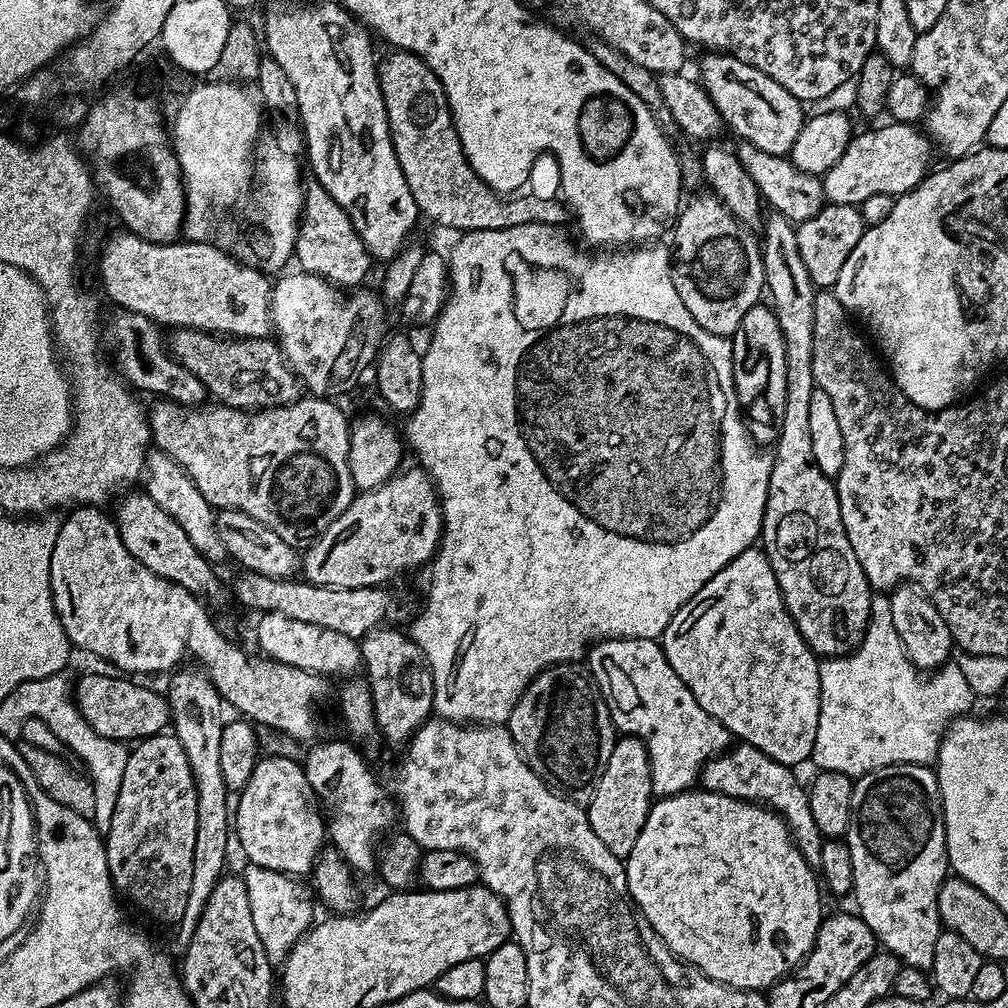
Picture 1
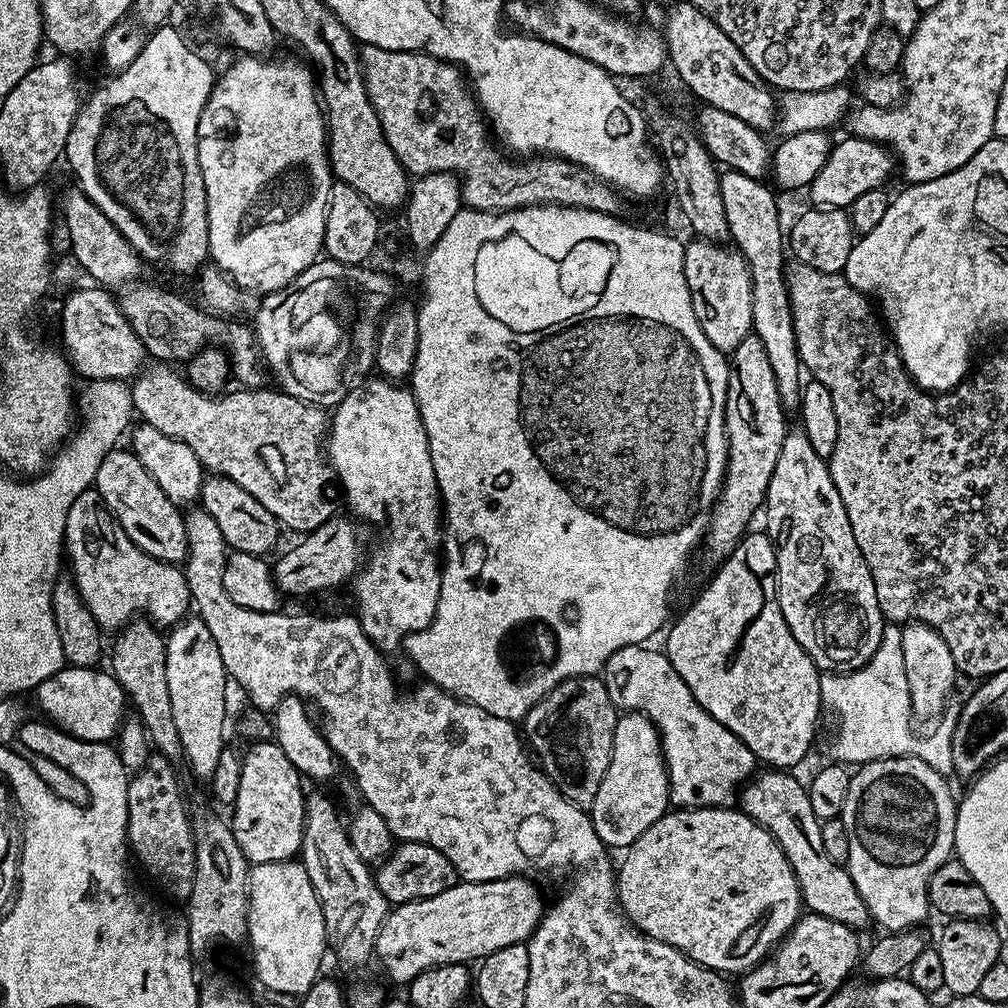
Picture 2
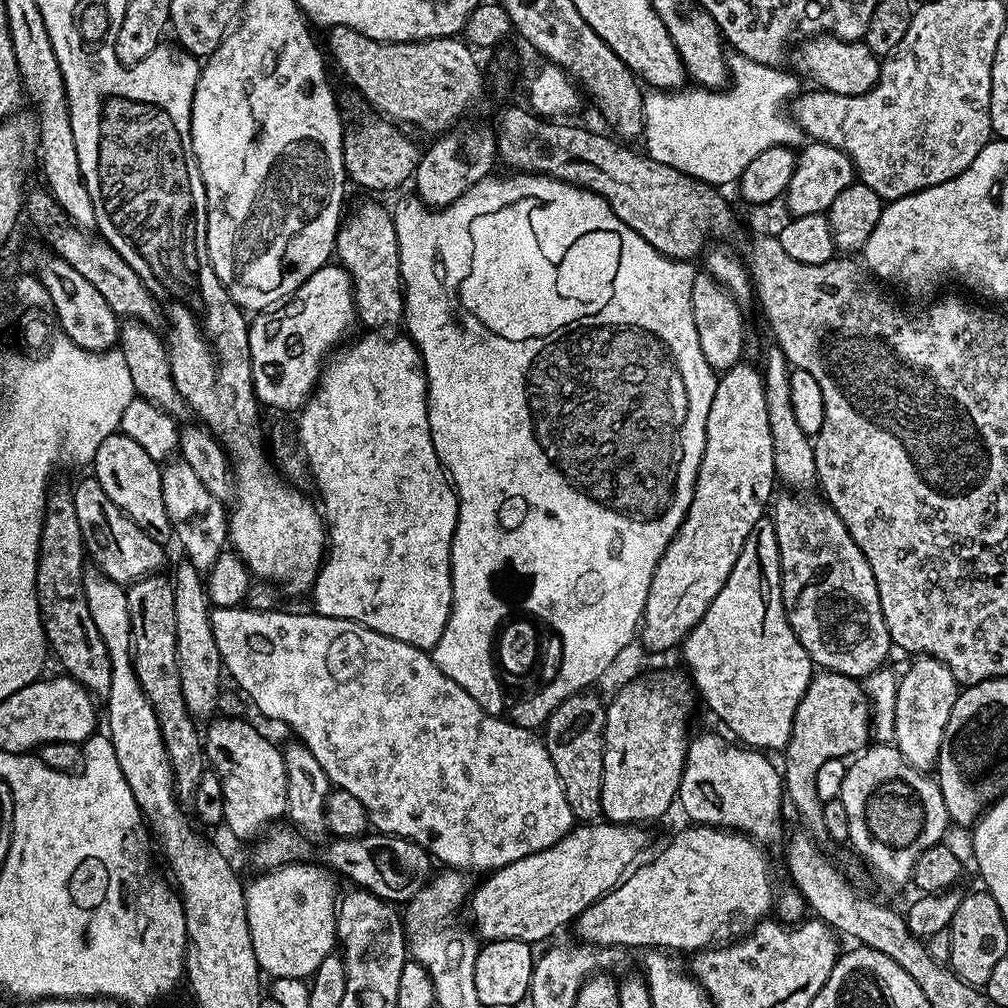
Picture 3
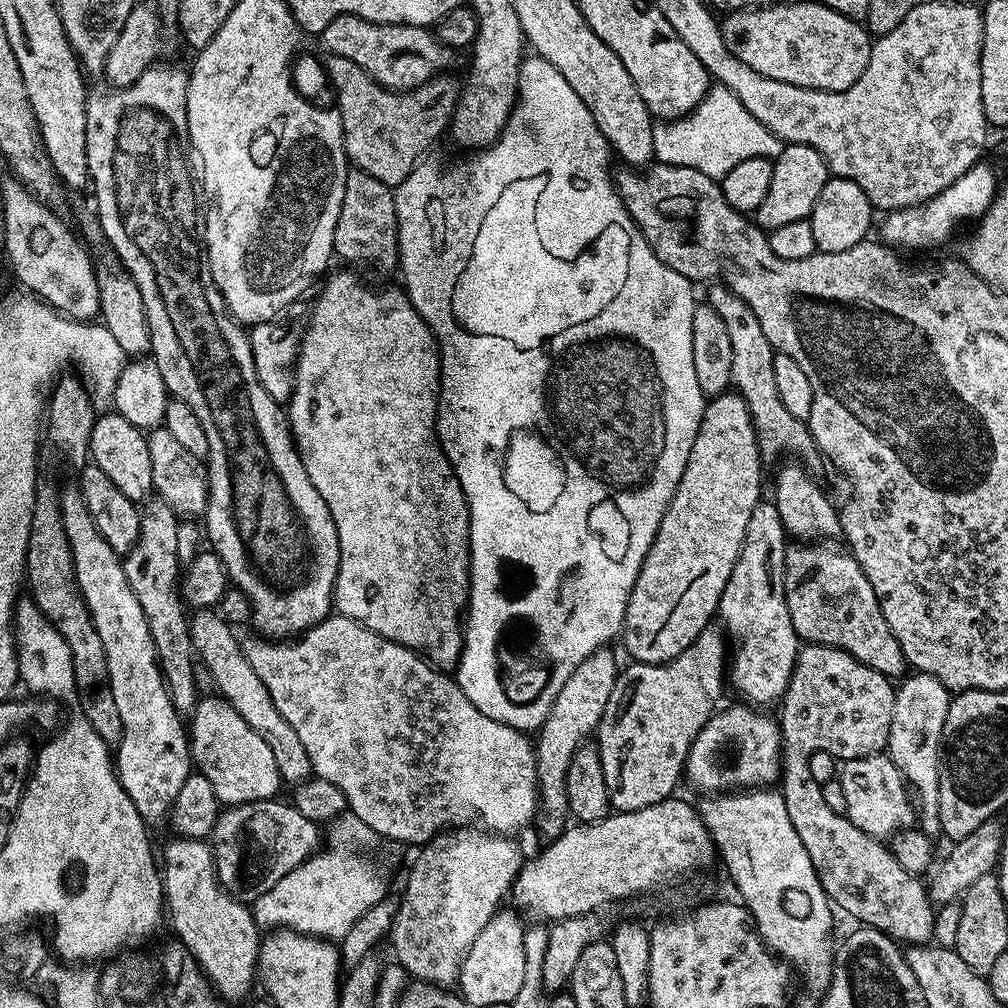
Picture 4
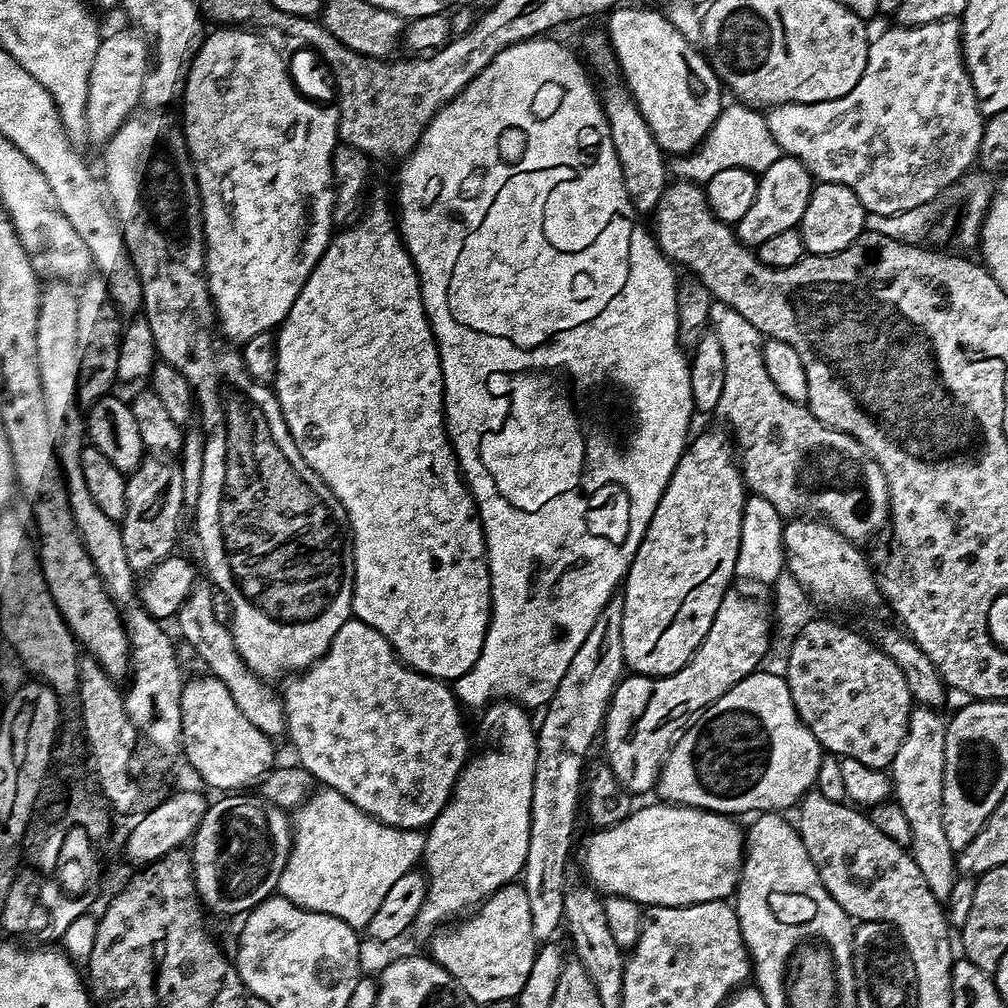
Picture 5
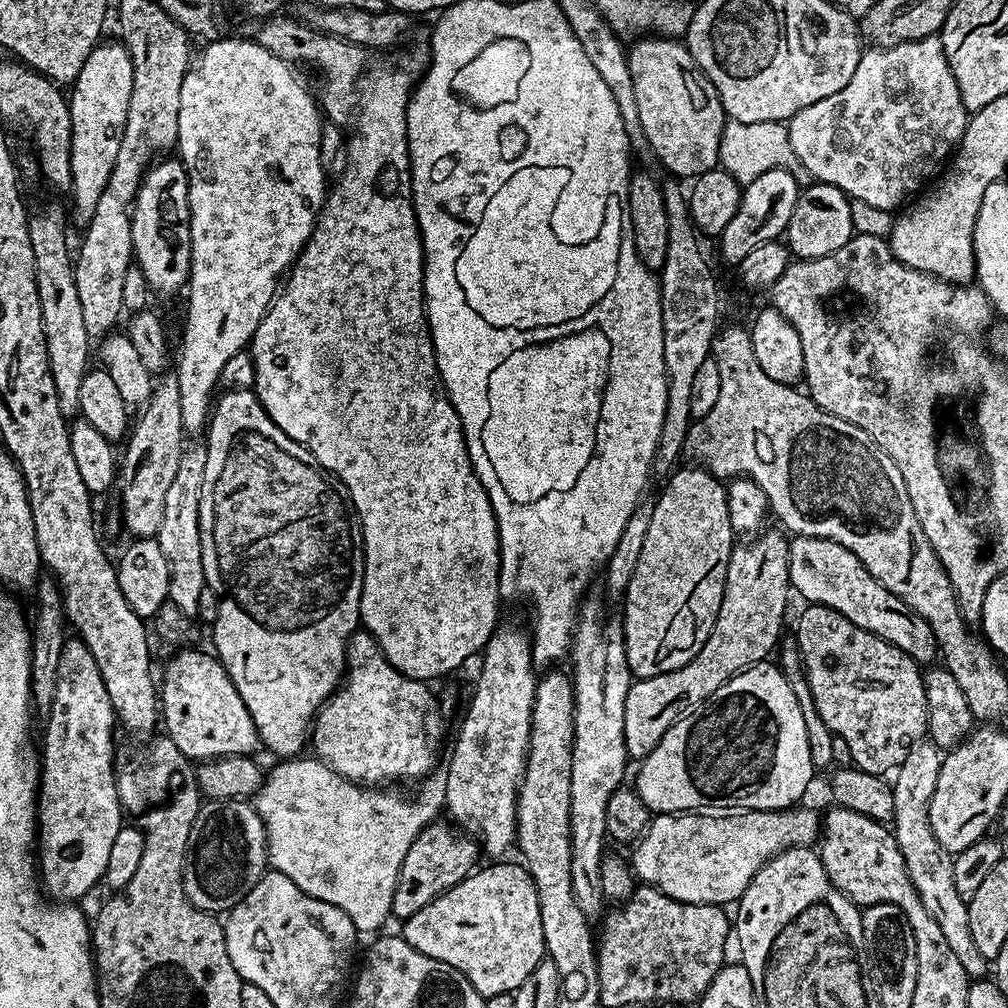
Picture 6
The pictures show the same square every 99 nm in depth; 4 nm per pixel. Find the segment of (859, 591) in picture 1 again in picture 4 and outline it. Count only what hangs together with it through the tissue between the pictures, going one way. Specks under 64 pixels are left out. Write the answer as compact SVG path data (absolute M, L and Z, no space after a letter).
M792 542L784 549L784 601L790 610L790 622L801 641L810 644L825 644L849 652L858 662L878 670L889 678L905 675L904 652L898 646L874 594L874 586L866 578L862 566L836 542Z

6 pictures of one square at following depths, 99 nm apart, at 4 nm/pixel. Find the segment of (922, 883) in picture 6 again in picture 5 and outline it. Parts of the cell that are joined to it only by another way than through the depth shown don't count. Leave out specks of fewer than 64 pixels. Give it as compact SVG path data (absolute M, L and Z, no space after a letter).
M923 706L913 707L908 723L908 733L898 746L898 754L894 754L890 765L890 784L894 789L894 803L902 806L902 814L910 822L910 834L912 842L910 851L914 862L922 870L926 883L933 894L941 901L947 901L950 890L954 890L954 882L958 879L956 871L957 849L950 846L946 838L946 826L942 822L942 790L944 789L944 729L946 727L945 717L935 708Z

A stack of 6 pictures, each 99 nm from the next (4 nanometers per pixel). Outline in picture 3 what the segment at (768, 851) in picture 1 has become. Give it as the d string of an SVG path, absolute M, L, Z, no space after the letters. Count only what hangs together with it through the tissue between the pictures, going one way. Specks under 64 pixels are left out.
M687 826L668 845L664 848L664 856L657 860L652 860L649 864L641 863L635 870L629 871L624 879L616 885L612 891L595 900L581 916L576 917L574 929L581 941L586 944L595 944L597 946L615 946L620 948L644 948L643 950L675 950L677 953L688 952L695 954L702 948L706 948L717 943L719 936L724 936L733 928L736 934L747 934L765 919L774 908L774 892L772 896L772 876L768 873L768 856L763 847L757 844L755 840L744 835L742 832L734 832L722 828L709 828L707 826Z

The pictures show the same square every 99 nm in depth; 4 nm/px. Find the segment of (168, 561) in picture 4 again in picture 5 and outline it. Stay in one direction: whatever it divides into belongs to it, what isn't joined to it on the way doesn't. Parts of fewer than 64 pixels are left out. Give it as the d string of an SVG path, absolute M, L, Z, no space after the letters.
M145 455L139 466L126 476L126 514L119 525L122 546L126 546L126 562L130 562L136 574L148 573L158 562L173 555L175 548L172 547L180 532L180 514L185 511L181 465L167 464L156 456L159 455Z

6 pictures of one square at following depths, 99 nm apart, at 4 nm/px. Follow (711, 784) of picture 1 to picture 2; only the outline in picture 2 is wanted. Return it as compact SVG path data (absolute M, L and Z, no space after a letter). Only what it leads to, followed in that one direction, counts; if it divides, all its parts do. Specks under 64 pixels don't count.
M788 770L757 771L741 787L738 807L751 820L758 822L782 846L782 854L790 862L800 887L800 899L808 912L834 922L842 922L848 928L863 930L870 924L868 907L858 894L858 886L850 878L847 867L836 864L822 850L822 820L816 817L816 808L798 777Z

